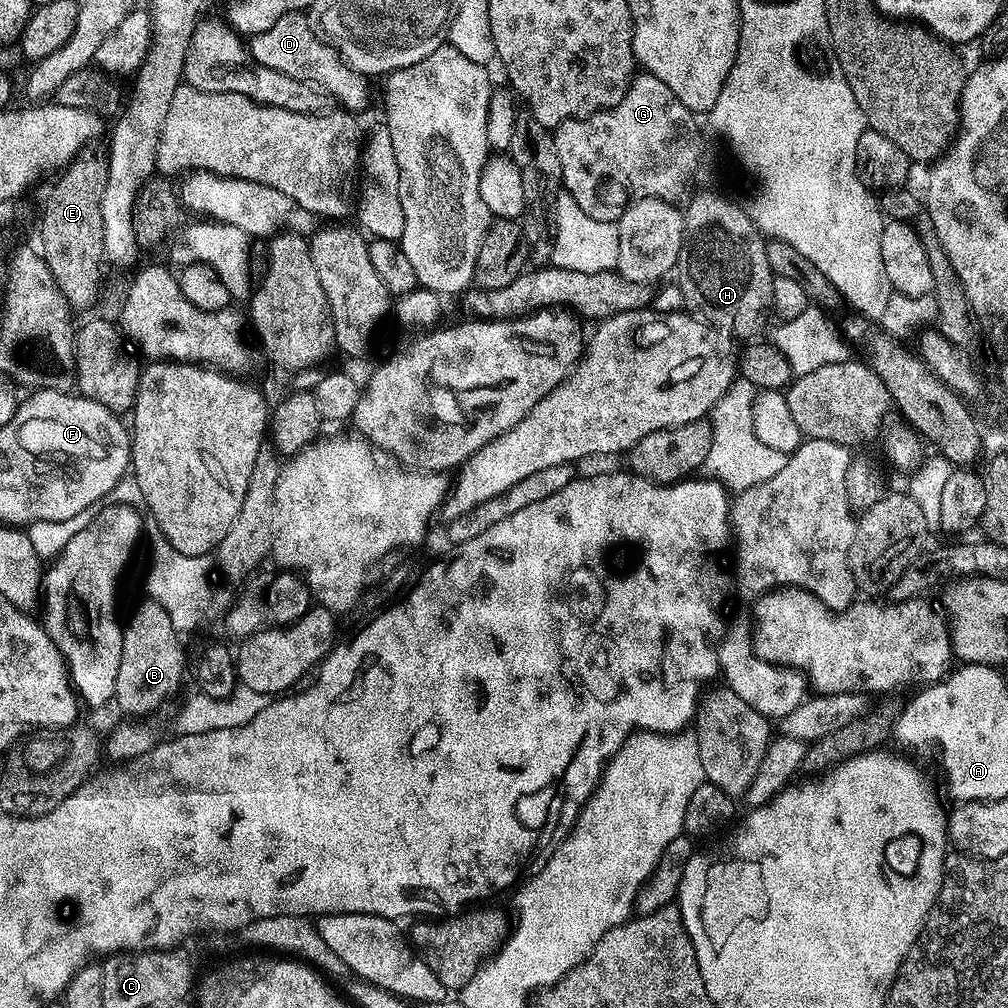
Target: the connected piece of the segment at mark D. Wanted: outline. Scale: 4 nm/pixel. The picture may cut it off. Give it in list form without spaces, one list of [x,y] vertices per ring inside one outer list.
[[[303,11],[287,12],[282,14],[282,18],[274,21],[265,32],[257,32],[250,40],[252,56],[262,66],[270,66],[282,74],[290,74],[290,78],[298,78],[304,84],[311,84],[313,89],[333,96],[343,111],[360,114],[368,104],[369,77],[351,68],[340,57],[340,53],[318,35],[313,21],[311,24],[304,16],[307,15]]]

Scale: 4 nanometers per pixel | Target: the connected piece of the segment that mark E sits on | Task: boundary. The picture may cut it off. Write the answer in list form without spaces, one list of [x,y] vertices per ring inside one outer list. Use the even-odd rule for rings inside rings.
[[[78,158],[59,175],[60,181],[52,188],[48,201],[44,204],[44,217],[40,220],[40,244],[38,251],[44,257],[44,264],[56,283],[69,309],[88,308],[96,300],[96,282],[100,278],[100,264],[104,260],[104,243],[102,242],[102,216],[100,203],[102,190],[108,181],[108,166],[103,159]]]

